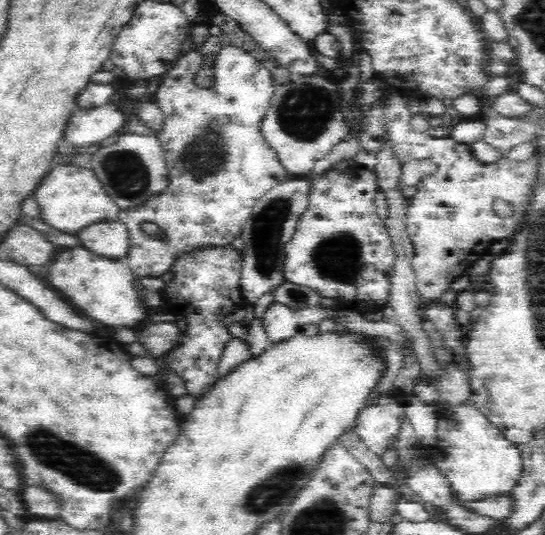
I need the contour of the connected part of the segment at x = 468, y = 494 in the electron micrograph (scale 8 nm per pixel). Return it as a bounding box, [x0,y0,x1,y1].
[428,406,523,505]

